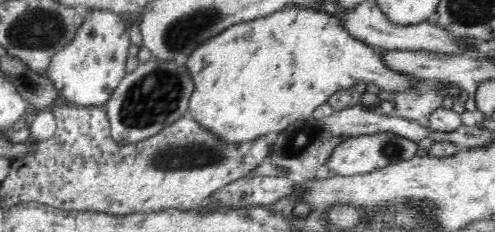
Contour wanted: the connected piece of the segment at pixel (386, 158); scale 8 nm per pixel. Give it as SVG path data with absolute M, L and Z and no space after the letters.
M379 133L363 136L355 136L349 140L343 140L330 154L326 164L331 174L339 176L357 176L374 170L409 160L419 154L417 143L391 133Z

